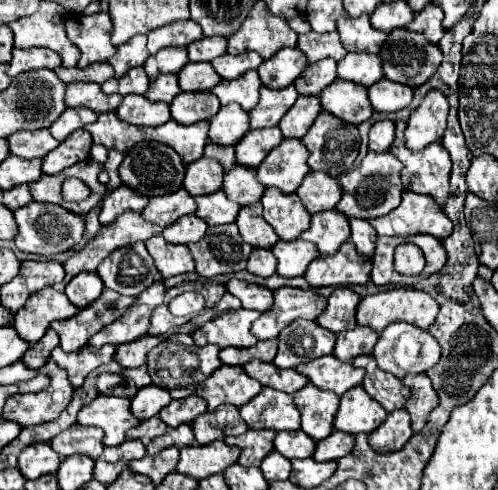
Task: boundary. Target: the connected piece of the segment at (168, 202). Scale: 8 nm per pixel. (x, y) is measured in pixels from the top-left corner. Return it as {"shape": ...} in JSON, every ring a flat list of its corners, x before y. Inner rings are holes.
{"shape":[[179,188,177,192,171,192,167,196,151,198,147,208,143,210,143,218,147,222,153,222,165,228,177,222,181,216,193,214,193,212,195,212,195,198,191,198,185,188]]}

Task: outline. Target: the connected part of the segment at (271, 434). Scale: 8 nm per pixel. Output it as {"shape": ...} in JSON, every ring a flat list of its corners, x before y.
{"shape":[[247,430,241,436,227,436,229,446,241,448,241,466,261,466,261,460,275,448,275,430]]}

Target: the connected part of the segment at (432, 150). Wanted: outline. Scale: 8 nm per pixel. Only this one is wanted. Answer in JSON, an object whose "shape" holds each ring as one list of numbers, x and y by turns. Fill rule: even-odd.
{"shape":[[397,120,397,132,395,132,395,140,391,144,391,154,403,164,403,170,401,170,403,188,411,190,411,192,425,192,425,194,433,196,439,206,445,206,447,196,449,196,449,172,451,172,449,152,439,142,423,148,421,152,411,152,405,146,403,132,405,132,405,120]]}

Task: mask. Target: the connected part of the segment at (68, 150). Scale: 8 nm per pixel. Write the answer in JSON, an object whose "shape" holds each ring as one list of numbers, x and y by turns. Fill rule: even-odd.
{"shape":[[75,130,67,140,63,140,53,152,43,158,43,172,45,174,59,174,61,170,85,160,89,156,93,140,87,130]]}

